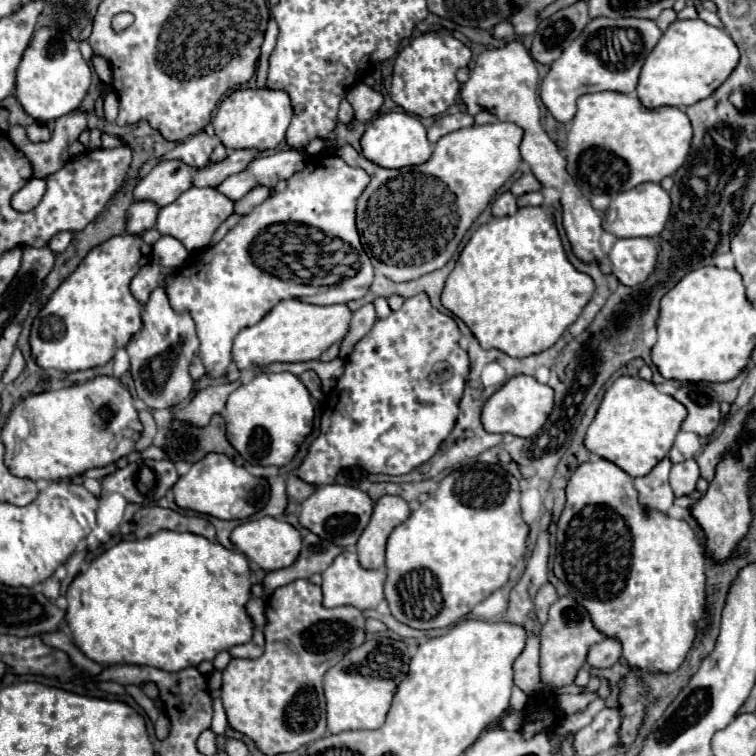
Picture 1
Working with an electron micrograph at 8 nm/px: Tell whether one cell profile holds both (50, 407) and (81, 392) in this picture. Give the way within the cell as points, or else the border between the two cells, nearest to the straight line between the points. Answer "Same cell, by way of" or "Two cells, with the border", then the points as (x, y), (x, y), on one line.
Same cell, by way of (66, 402)

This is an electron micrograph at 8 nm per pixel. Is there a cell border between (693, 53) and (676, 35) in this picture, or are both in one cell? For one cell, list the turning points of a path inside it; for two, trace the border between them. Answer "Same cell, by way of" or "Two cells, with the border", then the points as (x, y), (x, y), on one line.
Same cell, by way of (682, 49)

